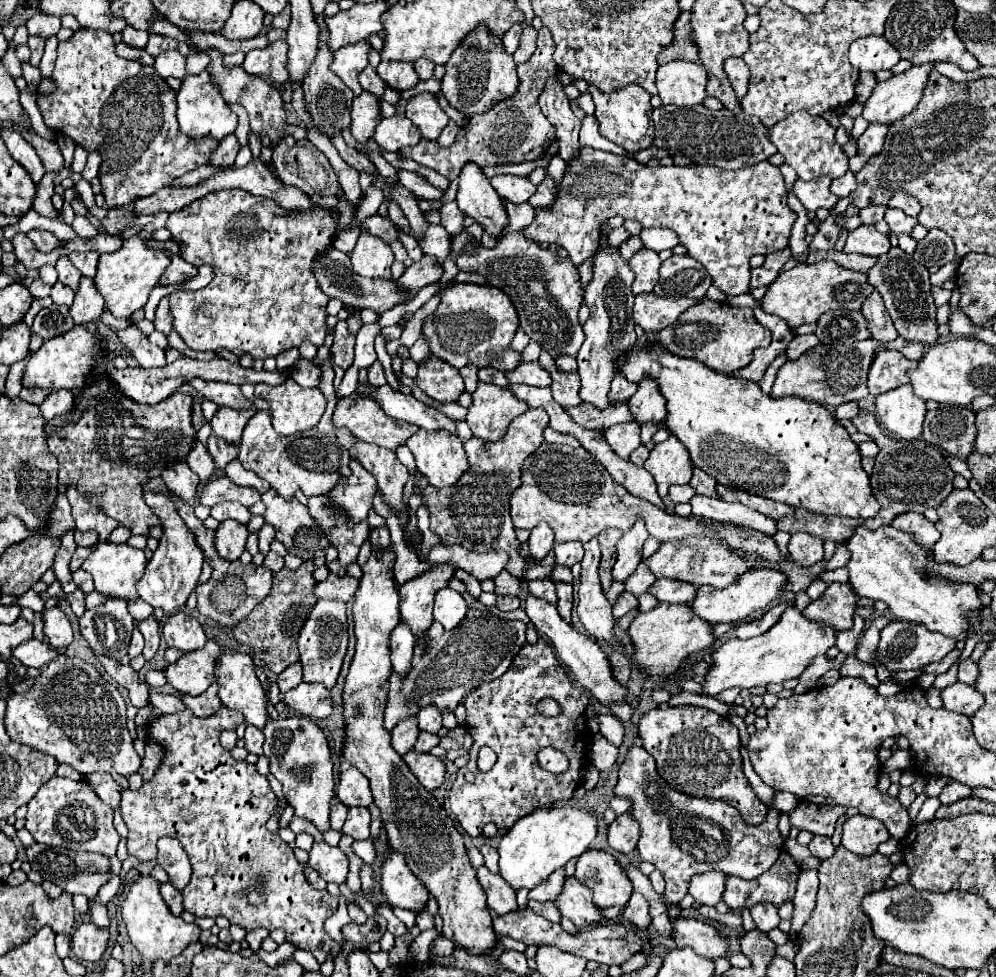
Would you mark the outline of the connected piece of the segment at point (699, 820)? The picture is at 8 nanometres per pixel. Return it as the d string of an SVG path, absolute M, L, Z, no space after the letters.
M632 746L626 754L626 760L620 766L620 778L616 784L616 794L632 798L632 816L640 824L640 840L638 840L638 852L644 862L654 864L664 880L666 880L666 892L664 900L678 904L684 894L688 894L688 878L692 874L708 872L708 870L718 870L724 874L732 874L744 880L754 880L770 866L776 862L782 850L782 834L778 830L778 812L774 808L768 810L768 818L756 826L750 826L742 820L740 812L732 808L730 804L722 800L712 800L712 798L694 798L676 792L670 788L658 774L656 774L656 764L652 762L652 756L642 748L642 746Z

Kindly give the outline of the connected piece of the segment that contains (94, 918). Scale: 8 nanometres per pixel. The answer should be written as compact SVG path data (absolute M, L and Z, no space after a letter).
M88 900L88 914L90 914L90 922L92 922L96 928L108 930L110 920L108 920L106 906L104 906L102 902L98 902L98 900Z

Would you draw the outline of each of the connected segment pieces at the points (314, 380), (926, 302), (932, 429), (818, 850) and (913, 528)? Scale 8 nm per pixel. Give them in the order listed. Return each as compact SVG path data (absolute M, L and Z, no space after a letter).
M298 358L292 366L292 378L294 382L298 382L302 388L312 388L318 386L320 382L320 366L312 360L306 358Z
M890 248L884 256L878 258L878 264L868 272L868 280L882 294L886 310L898 330L898 334L910 342L920 342L932 346L938 342L938 322L936 322L936 304L930 294L930 272L920 266L912 254L902 252L900 248Z
M940 406L938 410L930 410L924 420L924 432L922 438L938 446L940 450L948 452L954 458L966 460L972 450L974 450L974 440L976 440L976 426L974 426L974 410L970 406Z
M814 836L808 844L808 850L812 852L812 856L816 856L820 860L826 860L834 854L834 846L832 846L830 838L824 838L824 836Z
M916 512L900 514L900 518L892 520L892 526L912 532L926 546L934 546L934 542L940 538L940 532L934 528L934 524L930 520L926 520L922 514L916 514Z

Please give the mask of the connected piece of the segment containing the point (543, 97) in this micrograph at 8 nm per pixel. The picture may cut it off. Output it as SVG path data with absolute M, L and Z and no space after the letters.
M548 76L546 86L538 98L542 114L548 118L548 122L556 128L556 140L560 142L558 154L562 156L564 162L570 162L580 154L580 142L578 142L578 132L580 132L580 120L572 114L570 100L564 94L562 82L558 82L556 76Z

